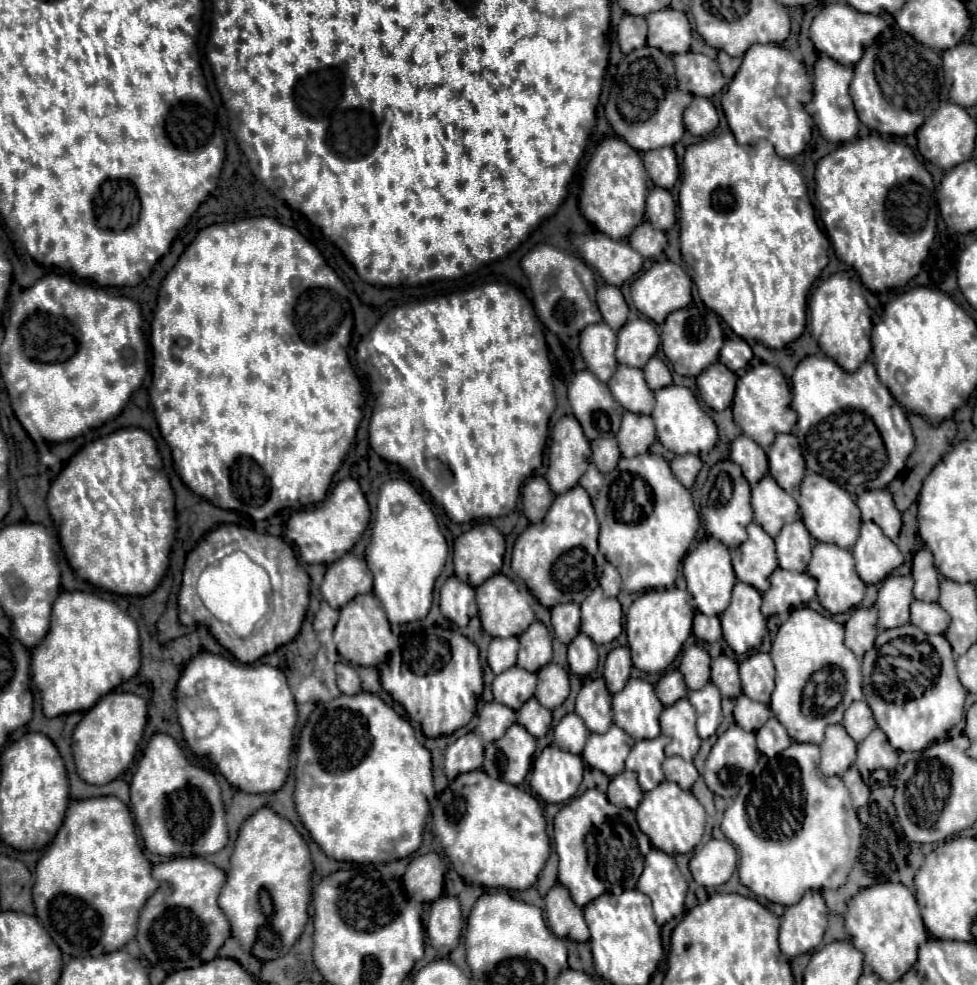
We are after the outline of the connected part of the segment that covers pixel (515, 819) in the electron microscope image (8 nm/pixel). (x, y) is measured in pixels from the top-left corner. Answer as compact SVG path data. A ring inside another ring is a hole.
M482 769L460 775L448 785L438 797L432 821L434 835L442 843L456 873L466 883L488 889L524 891L532 887L550 853L540 803L510 783L490 779Z

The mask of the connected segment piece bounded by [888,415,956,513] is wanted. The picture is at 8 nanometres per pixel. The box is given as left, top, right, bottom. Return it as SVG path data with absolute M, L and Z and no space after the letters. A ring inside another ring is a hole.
M908 415L908 421L910 421L910 427L912 427L914 437L916 437L916 449L914 449L914 453L908 457L904 471L902 471L902 473L898 475L898 479L894 479L894 483L890 483L890 487L888 487L888 491L890 491L892 497L894 497L894 503L896 503L898 511L902 511L902 513L918 499L922 481L924 481L926 475L932 471L934 463L938 463L938 459L942 459L942 455L946 453L950 441L952 441L954 435L956 435L956 423L954 423L952 419L946 419L940 427L932 427L930 423L926 423L926 421L924 421L922 417L918 417L918 415Z

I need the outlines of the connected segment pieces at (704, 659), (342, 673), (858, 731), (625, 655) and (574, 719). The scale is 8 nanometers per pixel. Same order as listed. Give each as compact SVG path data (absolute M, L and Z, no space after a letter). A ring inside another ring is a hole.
M692 645L684 649L680 659L680 671L690 691L702 689L710 681L710 655L706 649Z
M338 663L336 665L336 677L338 677L338 687L342 693L356 695L362 691L360 689L360 677L358 677L354 667L350 667L346 663Z
M854 701L850 705L850 709L844 715L844 729L848 731L848 735L860 743L868 737L868 733L876 727L876 721L872 717L872 711L868 707L866 701Z
M628 647L612 649L606 657L606 663L604 663L604 679L606 679L608 691L612 695L622 691L622 687L630 679L630 671L632 671L632 661L630 661Z
M568 713L556 727L554 727L554 743L562 751L570 751L580 755L582 747L586 743L586 735L590 731L586 729L584 721L576 713Z

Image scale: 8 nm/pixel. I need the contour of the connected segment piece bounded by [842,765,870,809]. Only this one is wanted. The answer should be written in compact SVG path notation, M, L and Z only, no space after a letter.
M854 765L844 773L842 781L844 781L844 785L848 787L848 791L850 791L850 795L852 795L852 803L854 803L854 807L856 807L856 809L864 807L864 805L868 803L870 789L864 785L864 781L862 781L862 777L858 775L858 769L856 769Z

